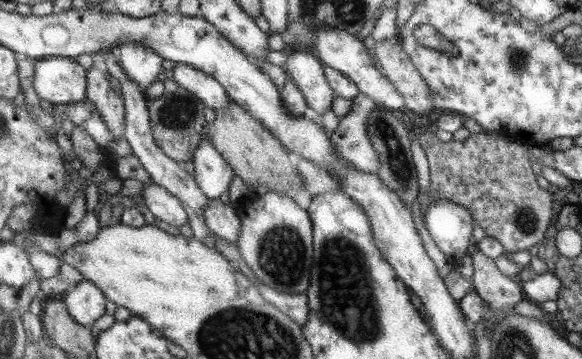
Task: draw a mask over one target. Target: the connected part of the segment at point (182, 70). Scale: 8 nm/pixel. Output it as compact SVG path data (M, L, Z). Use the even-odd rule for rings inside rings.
M175 63L172 71L172 80L180 88L196 96L207 108L218 112L228 106L230 101L228 93L219 82L213 80L208 74L183 63Z

